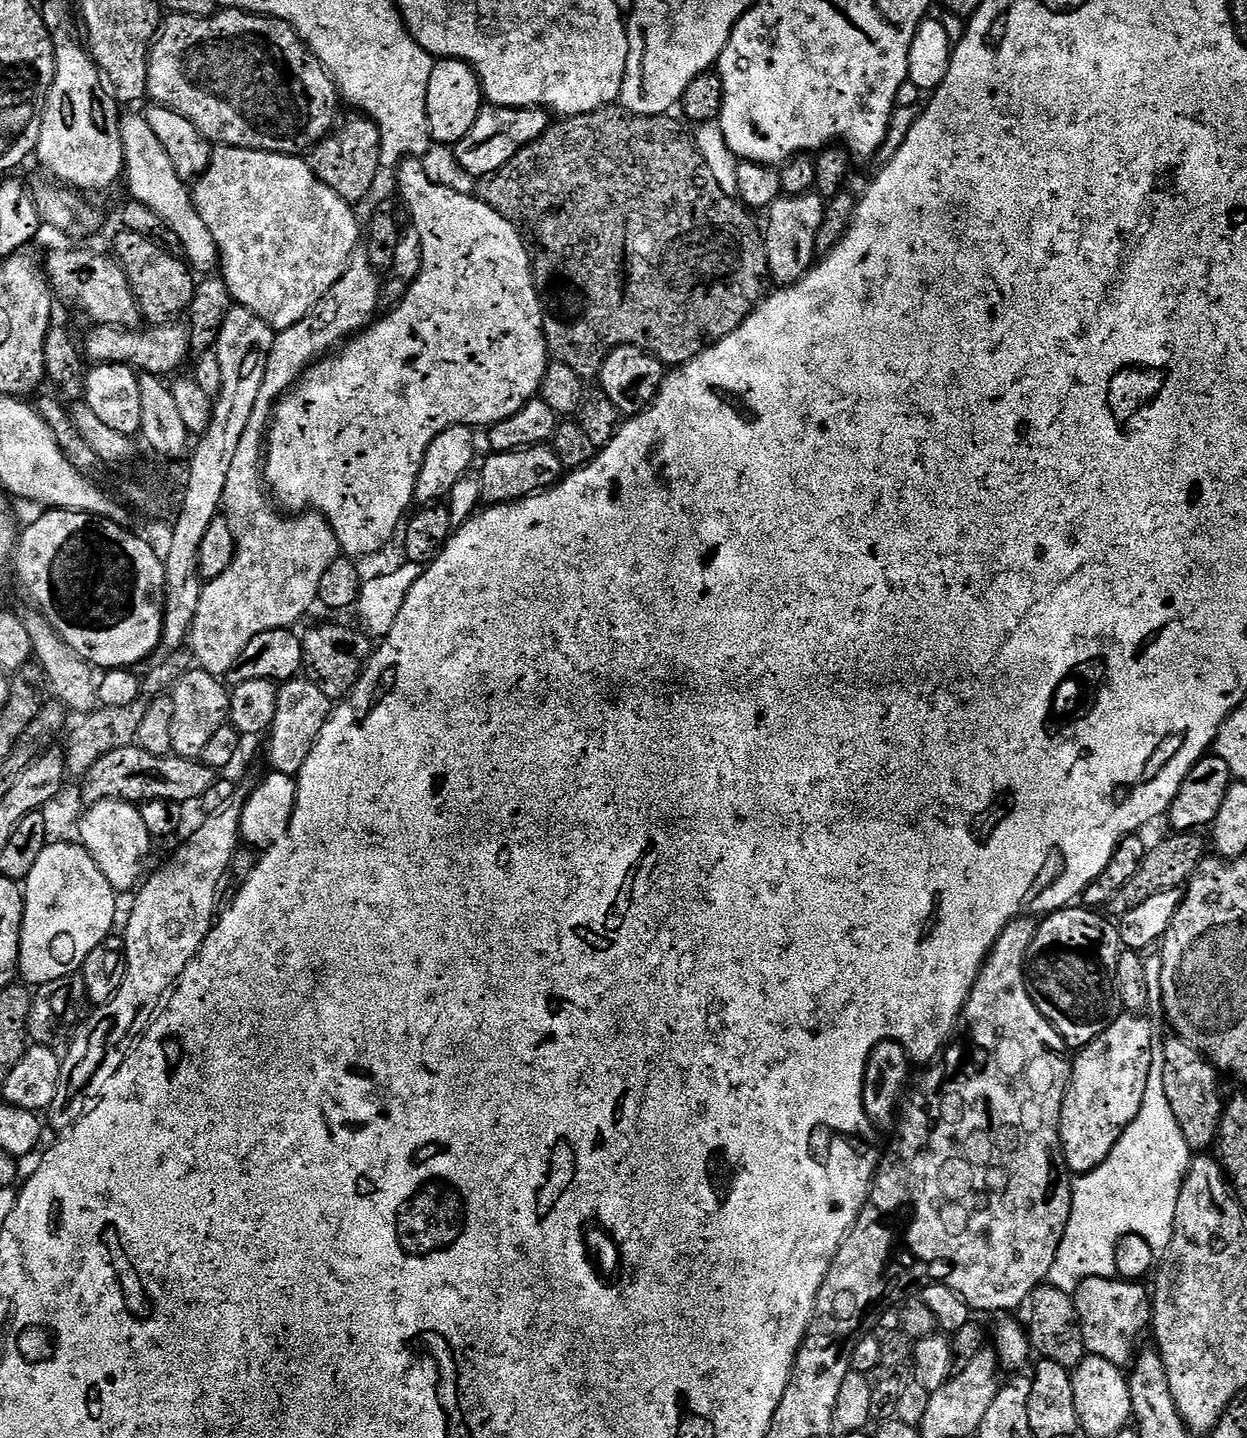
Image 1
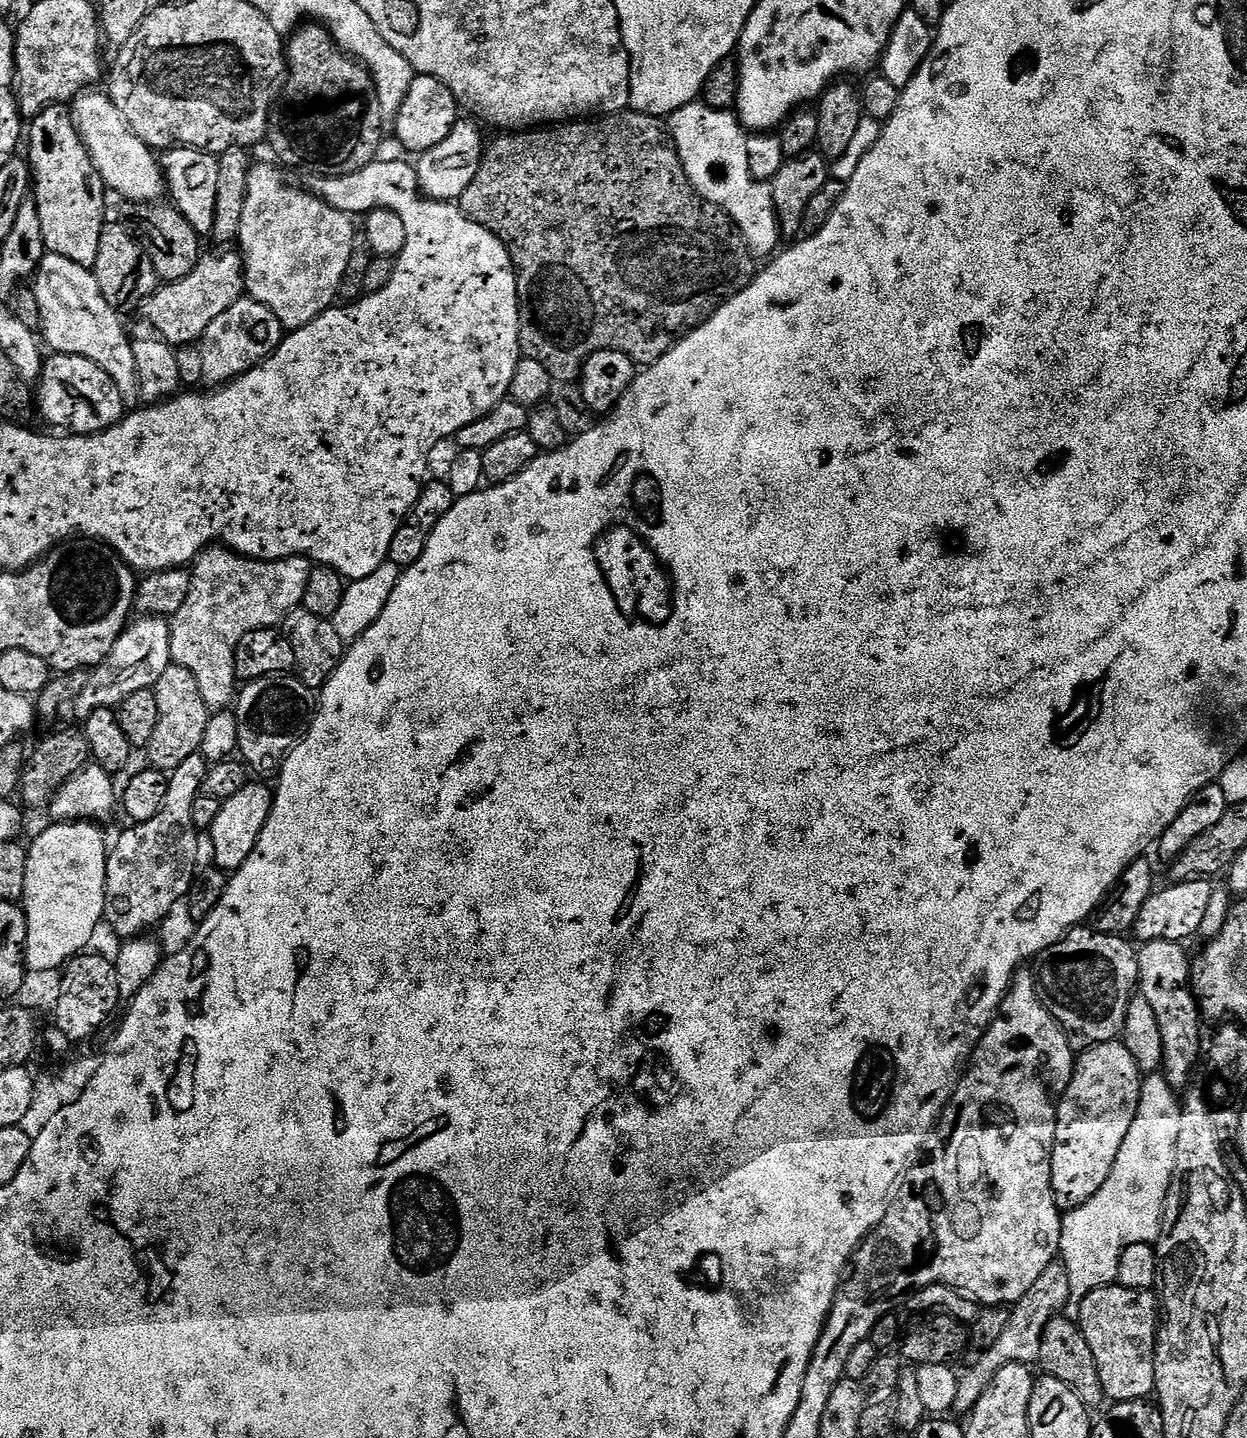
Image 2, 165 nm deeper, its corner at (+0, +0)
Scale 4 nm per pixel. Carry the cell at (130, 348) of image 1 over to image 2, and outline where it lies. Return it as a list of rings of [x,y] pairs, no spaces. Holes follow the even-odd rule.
[[[236,250],[216,251],[220,252],[205,251],[198,266],[194,266],[186,278],[157,287],[156,293],[143,305],[142,312],[148,315],[149,326],[156,331],[153,333],[167,344],[196,344],[206,334],[206,326],[226,314],[226,310],[245,295],[243,255]]]

